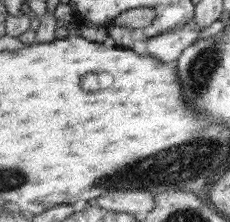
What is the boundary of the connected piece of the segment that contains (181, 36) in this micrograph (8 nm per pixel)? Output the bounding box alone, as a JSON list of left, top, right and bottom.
[147,19,201,65]

